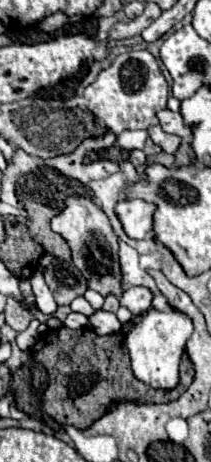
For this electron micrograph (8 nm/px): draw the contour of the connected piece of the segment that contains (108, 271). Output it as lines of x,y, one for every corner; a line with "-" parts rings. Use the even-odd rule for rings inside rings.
81,195
65,197
65,209
51,219
51,229
55,233
59,233
69,243
73,265
83,273
83,277
87,279
89,289
95,289
103,297
109,295
109,293
121,297
123,287
121,287
121,281
119,281
117,235
113,233
105,213
97,205
91,205
91,203
93,201
89,197
81,197

